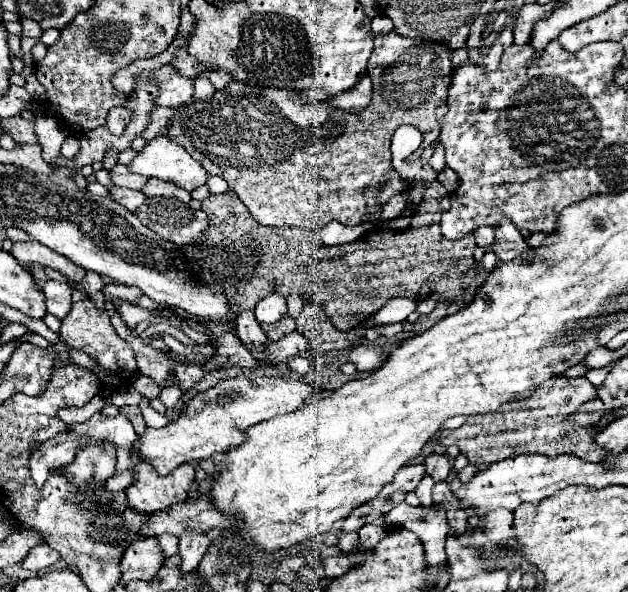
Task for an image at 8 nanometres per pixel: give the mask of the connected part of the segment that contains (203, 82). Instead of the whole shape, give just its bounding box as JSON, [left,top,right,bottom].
[194,77,215,99]

